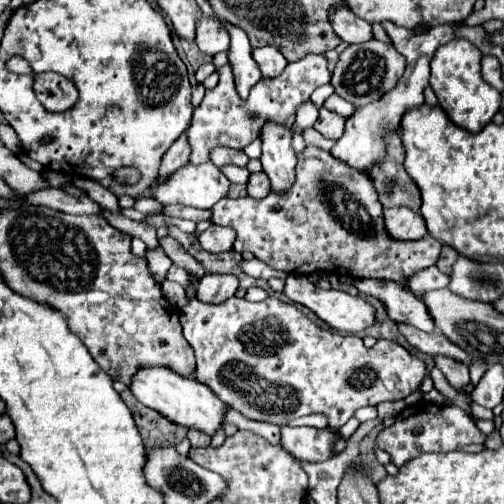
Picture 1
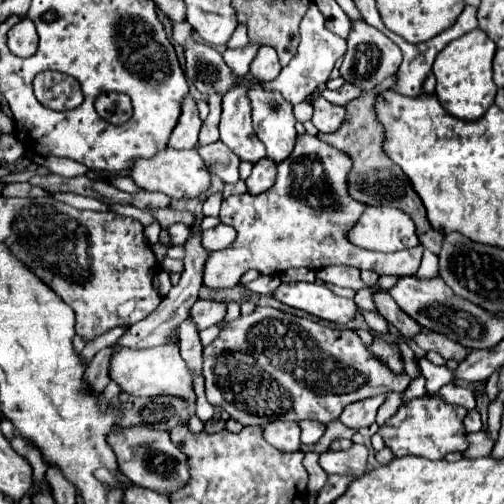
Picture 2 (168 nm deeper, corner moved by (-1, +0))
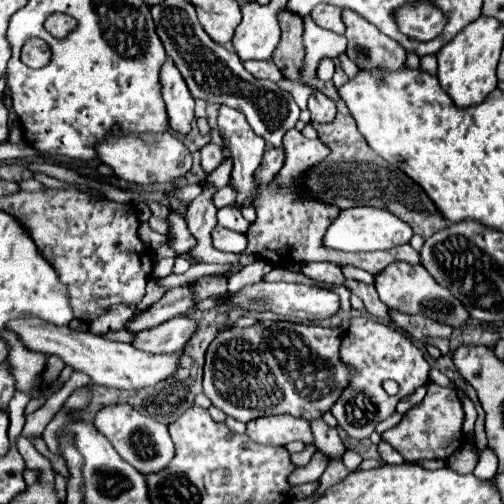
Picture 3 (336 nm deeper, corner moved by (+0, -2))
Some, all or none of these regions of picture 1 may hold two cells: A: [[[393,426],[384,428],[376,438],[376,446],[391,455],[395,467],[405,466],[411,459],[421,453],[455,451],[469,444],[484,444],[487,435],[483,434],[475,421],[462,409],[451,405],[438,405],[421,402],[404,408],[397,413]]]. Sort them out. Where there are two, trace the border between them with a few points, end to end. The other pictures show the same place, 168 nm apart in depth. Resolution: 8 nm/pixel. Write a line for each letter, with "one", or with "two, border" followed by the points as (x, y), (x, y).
A: one

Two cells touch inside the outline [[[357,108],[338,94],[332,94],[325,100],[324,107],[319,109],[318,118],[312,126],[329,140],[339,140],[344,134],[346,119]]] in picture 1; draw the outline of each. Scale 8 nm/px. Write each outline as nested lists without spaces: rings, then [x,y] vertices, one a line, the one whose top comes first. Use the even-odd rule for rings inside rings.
[[[332,94],[327,100],[325,100],[324,107],[331,112],[335,112],[343,116],[343,118],[349,118],[357,108],[350,102],[347,102],[344,98],[341,98],[338,94]]]
[[[322,107],[319,109],[318,118],[312,127],[325,138],[335,141],[344,134],[345,123],[346,118]]]

